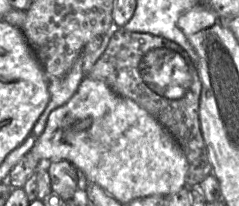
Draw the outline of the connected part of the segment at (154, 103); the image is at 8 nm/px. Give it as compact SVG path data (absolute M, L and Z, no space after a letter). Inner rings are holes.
M116 28L109 34L108 46L88 76L136 102L169 131L187 158L186 186L198 187L212 174L199 121L202 84L196 66L180 45L160 36Z

